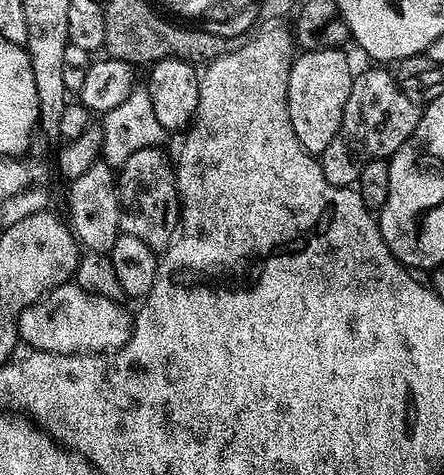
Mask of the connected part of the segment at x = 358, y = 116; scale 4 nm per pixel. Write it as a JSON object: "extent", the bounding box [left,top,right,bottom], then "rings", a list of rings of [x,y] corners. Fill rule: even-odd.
{"extent":[319,65,422,186],"rings":[[[370,65],[370,70],[354,73],[351,84],[351,96],[347,96],[347,108],[343,108],[343,124],[341,134],[319,156],[323,176],[333,186],[353,186],[361,169],[371,160],[384,158],[386,160],[396,154],[421,119],[422,107],[412,102],[401,91],[397,79],[388,69],[380,65]],[[349,134],[349,138],[345,138]]]}

